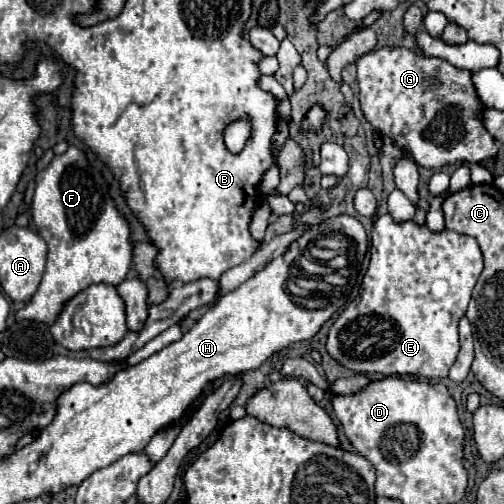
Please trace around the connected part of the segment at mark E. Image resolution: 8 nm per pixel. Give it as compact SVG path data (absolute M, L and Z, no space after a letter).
M390 214L380 216L372 228L370 266L362 280L360 300L352 308L346 308L332 324L326 350L354 372L444 380L458 356L458 320L466 314L468 298L480 272L482 252L474 238L450 230L434 234L412 220L398 224Z

